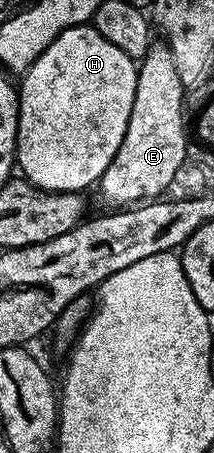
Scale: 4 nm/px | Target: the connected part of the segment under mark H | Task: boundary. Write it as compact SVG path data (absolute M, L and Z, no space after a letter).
M84 25L82 27L70 27L62 31L59 36L47 46L45 53L41 53L41 57L37 57L35 64L25 72L22 79L17 87L19 92L18 141L16 143L16 164L18 170L22 170L20 172L28 182L46 191L82 192L88 190L87 187L89 185L94 186L100 176L103 175L105 169L112 163L113 157L116 156L117 149L121 147L121 141L124 140L125 129L128 128L129 115L132 113L133 97L136 96L136 60L130 59L125 53L121 53L121 49L117 49L117 45L105 41L105 37L101 37L101 33L95 26Z

